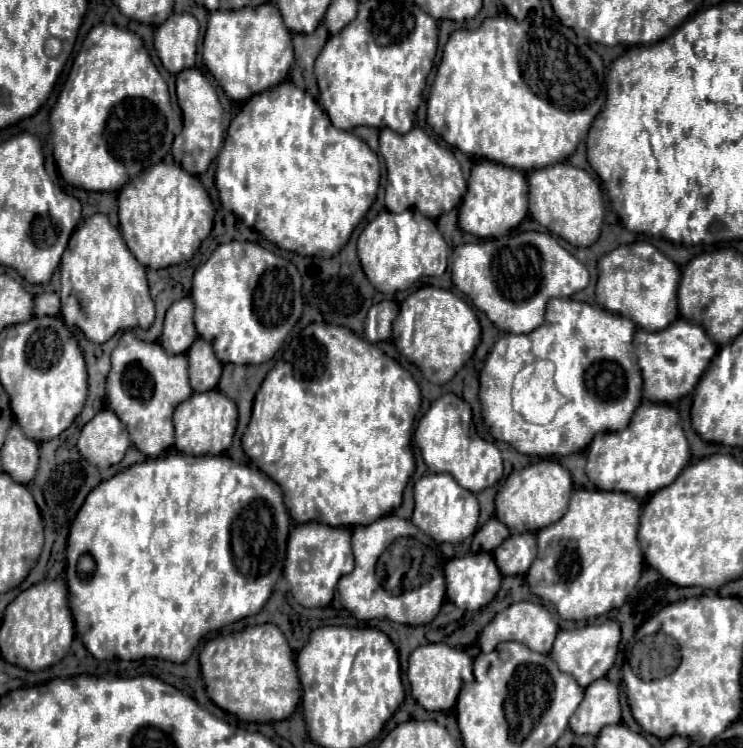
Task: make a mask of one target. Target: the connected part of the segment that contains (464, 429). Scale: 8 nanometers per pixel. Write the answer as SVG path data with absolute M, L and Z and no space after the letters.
M445 394L431 404L427 414L419 420L415 428L415 442L423 454L429 472L447 472L463 488L475 494L497 484L503 476L501 452L493 442L487 442L479 436L473 424L471 406L455 394Z

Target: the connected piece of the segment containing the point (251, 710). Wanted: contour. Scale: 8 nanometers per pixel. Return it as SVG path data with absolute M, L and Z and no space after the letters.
M275 624L245 628L243 632L219 636L207 642L201 656L201 670L209 698L223 710L245 722L277 722L293 714L301 700L301 682L293 652Z

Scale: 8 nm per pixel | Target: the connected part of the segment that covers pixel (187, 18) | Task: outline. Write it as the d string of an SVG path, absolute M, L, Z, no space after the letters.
M171 14L155 34L155 50L161 64L171 74L179 74L195 64L199 24L191 14Z

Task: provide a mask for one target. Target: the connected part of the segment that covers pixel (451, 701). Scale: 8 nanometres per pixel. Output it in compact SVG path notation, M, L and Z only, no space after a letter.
M427 644L419 646L409 658L409 682L413 698L429 712L433 710L451 710L457 702L457 696L465 682L473 680L473 660L465 650L447 646L447 644Z

